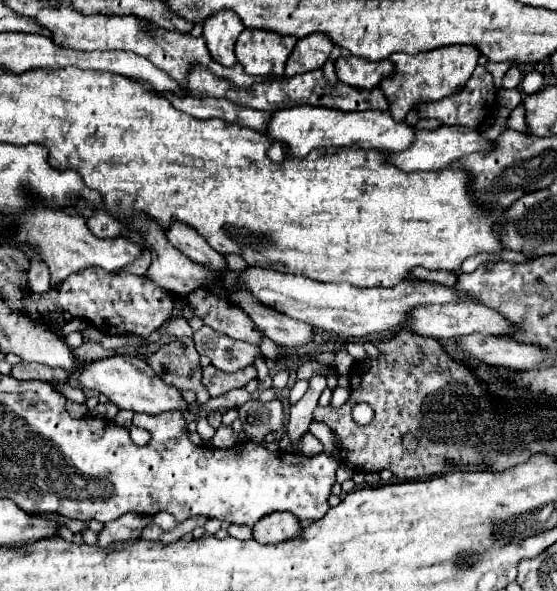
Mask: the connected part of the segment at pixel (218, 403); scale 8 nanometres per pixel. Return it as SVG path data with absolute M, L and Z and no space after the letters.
M233 389L231 393L227 393L227 395L223 395L223 397L213 397L207 405L203 405L203 411L215 411L215 409L231 409L231 407L241 407L243 403L247 403L247 401L251 401L253 399L253 395L251 393L247 393L245 389Z

